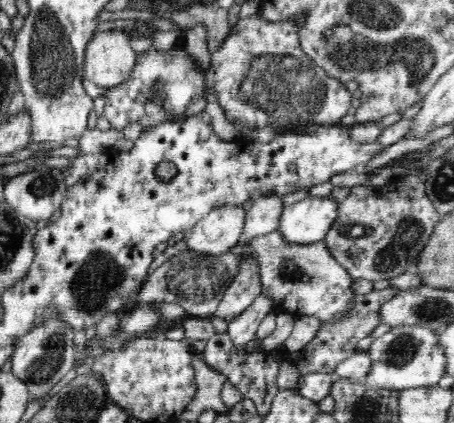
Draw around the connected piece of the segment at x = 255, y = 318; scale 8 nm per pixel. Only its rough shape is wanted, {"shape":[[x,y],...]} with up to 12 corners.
{"shape":[[260,294],[227,334],[237,350],[257,336],[264,317],[277,309]]}

